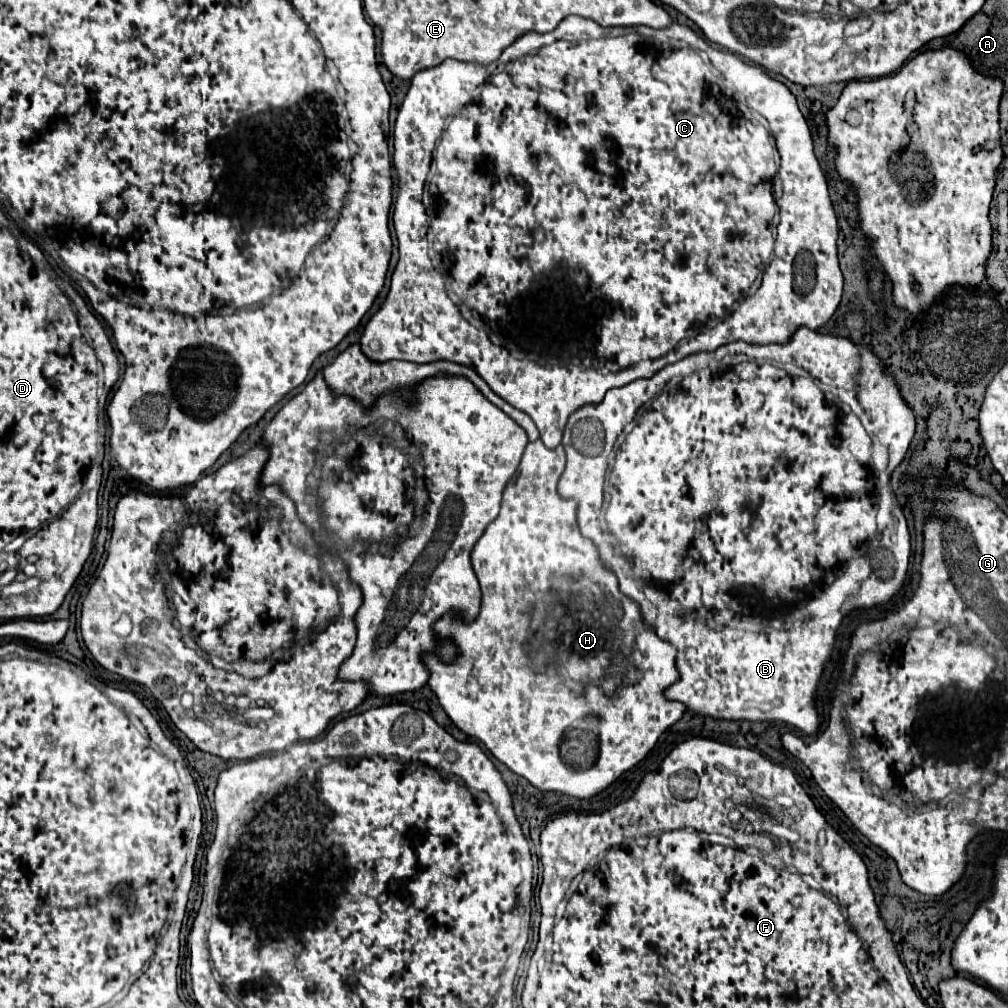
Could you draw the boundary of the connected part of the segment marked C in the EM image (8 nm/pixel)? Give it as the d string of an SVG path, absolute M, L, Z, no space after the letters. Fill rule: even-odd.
M566 17L554 31L550 33L526 33L522 35L520 39L516 39L516 43L512 43L510 47L506 47L502 51L502 55L494 61L494 63L488 63L488 65L478 65L478 63L462 63L462 61L454 61L454 59L446 59L442 65L438 67L432 67L432 69L424 69L420 73L416 73L412 77L412 85L408 89L408 95L400 107L400 113L398 113L398 119L396 119L396 129L394 129L394 171L396 171L396 179L398 179L398 195L396 195L396 203L394 203L394 227L396 227L396 235L398 235L398 249L400 249L400 259L398 259L398 265L392 273L392 283L390 283L390 291L388 291L388 297L384 301L384 305L372 315L372 319L368 321L366 329L364 329L364 335L360 339L360 349L362 353L374 361L374 363L384 363L384 361L394 361L394 359L400 359L400 361L414 361L414 363L432 363L432 361L454 361L454 363L460 363L460 365L466 365L466 367L472 367L488 385L490 389L500 395L504 401L508 401L512 407L524 411L526 415L530 415L530 419L536 423L538 431L540 431L540 439L544 441L544 445L548 449L554 449L560 445L560 439L562 439L562 431L564 431L564 425L568 421L568 417L584 407L584 405L590 405L590 403L600 403L606 395L608 389L614 389L614 387L622 387L622 385L628 385L630 381L636 381L636 379L648 379L652 377L658 369L664 369L668 363L676 363L692 353L702 353L702 351L716 351L718 347L726 345L726 343L732 343L732 341L744 341L744 343L752 343L752 345L770 345L770 343L788 343L794 335L796 329L800 327L808 327L808 329L820 329L836 311L838 303L840 303L840 297L842 297L844 277L840 267L838 267L838 257L836 257L836 237L838 237L838 221L836 221L836 215L834 215L834 209L832 209L832 203L830 203L830 197L828 197L828 185L826 185L826 177L818 165L818 159L812 151L812 137L810 137L810 129L808 129L808 123L806 119L802 117L800 109L798 109L798 103L796 103L796 97L788 91L788 87L772 77L768 77L764 73L762 67L756 67L756 65L748 65L746 61L738 59L738 55L734 53L722 53L720 49L714 49L705 39L700 37L698 32L692 31L690 27L686 25L678 25L678 23L672 23L670 27L666 29L648 29L648 27L602 27L598 25L596 21L592 19L584 19L584 17ZM424 187L428 187L432 199L434 199L434 207L430 211L429 226L434 233L434 239L432 243L426 239L426 209L422 205L422 195L424 195ZM779 219L776 224L772 221ZM446 292L452 292L458 297L458 305L466 307L470 311L470 315L474 315L474 319L478 319L482 325L478 325L480 329L472 327L464 315L460 313L458 305L448 297ZM498 303L514 303L514 311L506 311L506 307L498 307ZM372 339L378 339L380 341L380 351L370 351L368 343ZM600 371L616 371L616 373L608 373L608 375L602 375Z

